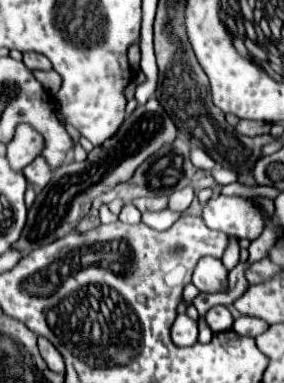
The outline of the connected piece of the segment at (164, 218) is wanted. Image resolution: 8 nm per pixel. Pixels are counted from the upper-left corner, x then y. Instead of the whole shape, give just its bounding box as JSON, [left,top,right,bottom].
[143,208,181,230]

